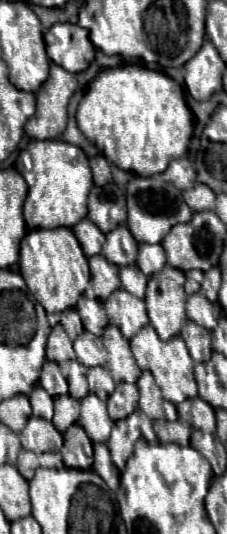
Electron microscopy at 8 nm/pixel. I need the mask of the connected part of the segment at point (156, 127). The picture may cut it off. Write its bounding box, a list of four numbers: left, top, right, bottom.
[76,64,192,176]

